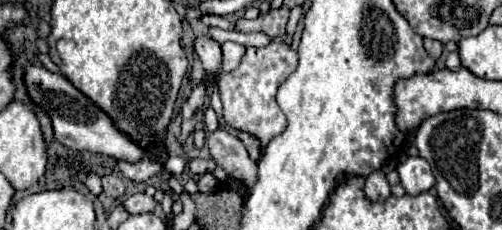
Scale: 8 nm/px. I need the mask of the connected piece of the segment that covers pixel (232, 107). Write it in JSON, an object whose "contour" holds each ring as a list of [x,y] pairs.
{"contour":[[[273,40],[263,48],[247,48],[241,64],[219,78],[219,92],[223,102],[223,118],[231,128],[247,130],[267,146],[275,136],[287,128],[285,114],[275,102],[277,88],[287,80],[287,76],[297,68],[297,52],[281,42]]]}

